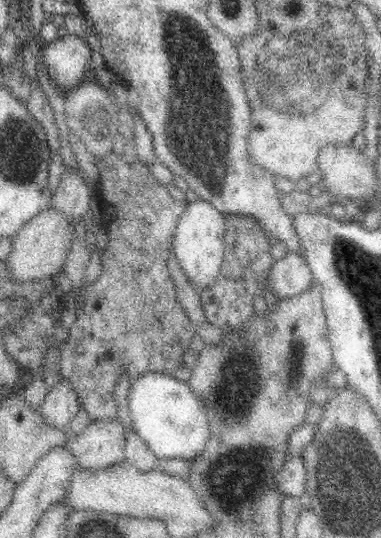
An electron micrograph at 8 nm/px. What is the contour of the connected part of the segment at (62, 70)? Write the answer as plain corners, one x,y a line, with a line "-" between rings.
66,34
41,50
49,78
65,89
78,87
82,77
92,73
91,49
83,36

